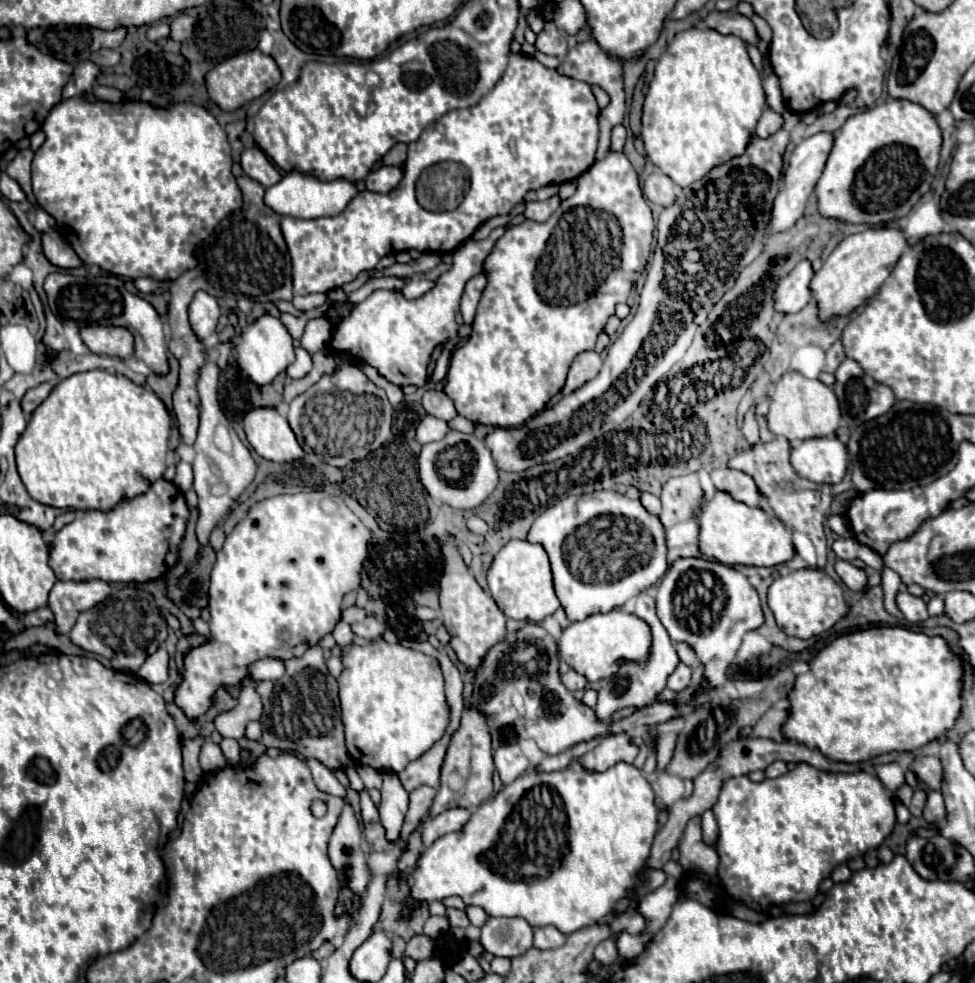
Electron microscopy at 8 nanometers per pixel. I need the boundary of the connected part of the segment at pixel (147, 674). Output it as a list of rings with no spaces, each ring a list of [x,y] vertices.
[[[158,647],[154,655],[146,659],[146,663],[140,667],[138,675],[148,683],[162,683],[168,679],[168,653],[164,647]]]

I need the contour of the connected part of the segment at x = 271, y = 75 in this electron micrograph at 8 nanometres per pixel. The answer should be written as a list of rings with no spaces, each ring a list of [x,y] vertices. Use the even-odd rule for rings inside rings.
[[[260,49],[236,55],[236,57],[216,65],[212,71],[206,73],[208,95],[224,111],[234,111],[238,107],[242,107],[244,103],[264,95],[268,89],[276,87],[278,81],[280,81],[280,69],[278,69],[276,61],[270,55],[264,55]]]

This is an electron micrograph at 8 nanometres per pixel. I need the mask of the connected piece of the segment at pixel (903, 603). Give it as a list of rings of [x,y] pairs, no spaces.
[[[902,589],[896,597],[898,607],[902,611],[903,618],[911,625],[921,624],[929,618],[928,611],[926,611],[926,603],[920,597],[912,597],[908,595],[906,589]]]

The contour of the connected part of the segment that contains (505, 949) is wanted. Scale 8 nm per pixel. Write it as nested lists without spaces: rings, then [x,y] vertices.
[[[490,917],[482,925],[480,943],[498,957],[516,957],[532,947],[532,927],[524,919]]]

